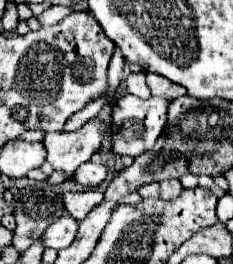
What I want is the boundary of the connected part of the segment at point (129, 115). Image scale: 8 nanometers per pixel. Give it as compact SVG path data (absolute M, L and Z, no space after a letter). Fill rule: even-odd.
M131 93L119 97L113 107L113 153L137 157L143 151L149 151L159 139L163 127L167 125L169 105L171 105L171 99L163 99L163 97L141 99Z

